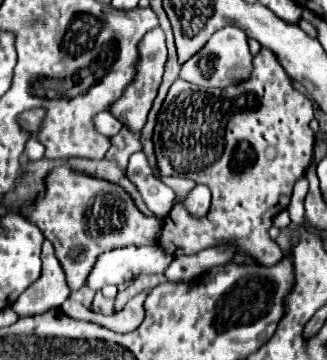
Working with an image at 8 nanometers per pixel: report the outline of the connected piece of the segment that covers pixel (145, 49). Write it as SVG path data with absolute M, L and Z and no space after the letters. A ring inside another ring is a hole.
M154 28L150 32L146 32L146 36L140 40L138 44L138 50L140 50L140 62L138 62L138 74L136 78L132 80L132 84L126 88L126 92L122 94L122 98L118 98L112 106L110 106L110 112L122 120L130 130L136 130L140 132L146 124L146 116L152 108L152 100L156 98L158 94L158 86L162 82L162 74L164 74L164 64L166 64L166 44L164 44L164 32L162 28Z

